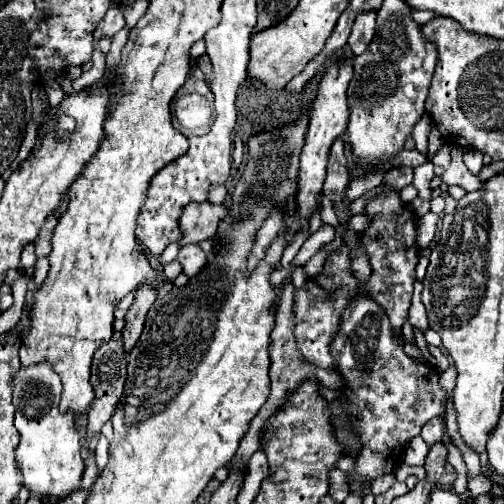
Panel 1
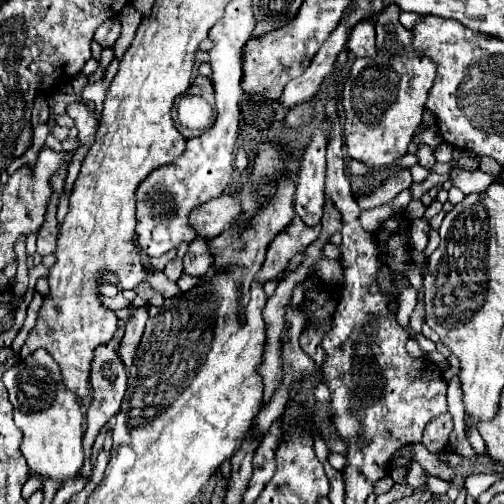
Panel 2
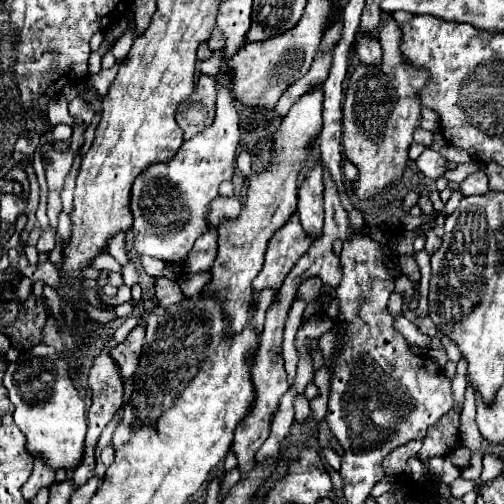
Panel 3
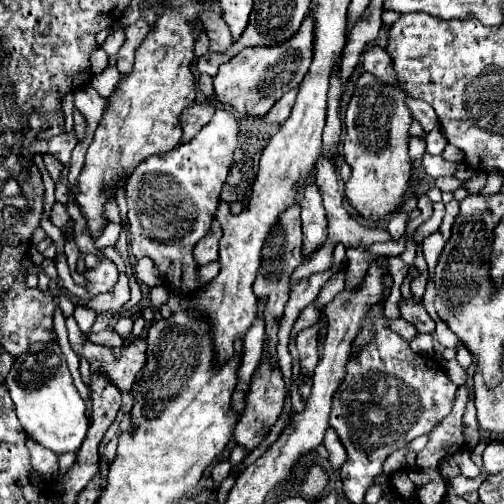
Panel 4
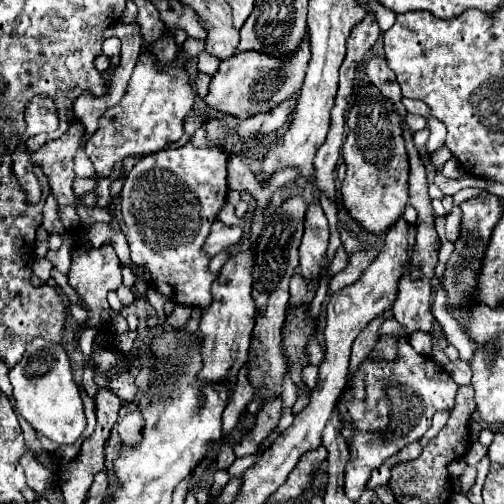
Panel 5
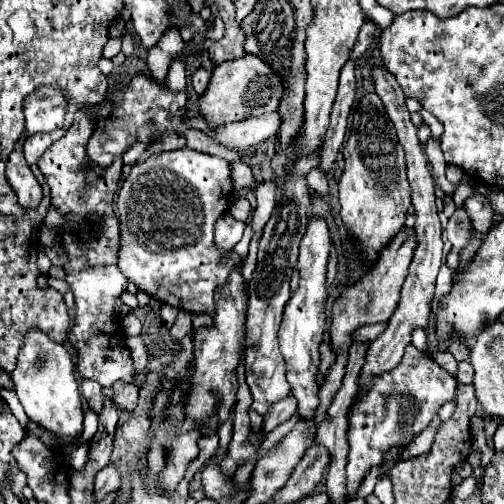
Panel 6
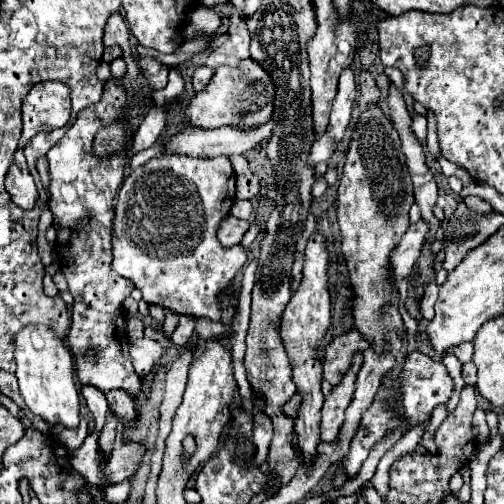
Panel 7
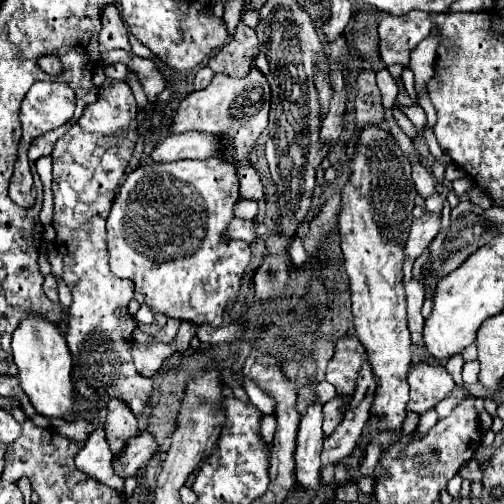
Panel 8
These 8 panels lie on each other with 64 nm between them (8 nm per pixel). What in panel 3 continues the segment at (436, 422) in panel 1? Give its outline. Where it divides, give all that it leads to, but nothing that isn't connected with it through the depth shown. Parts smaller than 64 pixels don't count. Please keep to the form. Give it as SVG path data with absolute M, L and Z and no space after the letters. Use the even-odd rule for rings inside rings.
M452 408L452 412L446 412L436 426L428 428L418 458L426 460L432 456L444 456L452 452L458 446L458 426L460 426L460 412Z

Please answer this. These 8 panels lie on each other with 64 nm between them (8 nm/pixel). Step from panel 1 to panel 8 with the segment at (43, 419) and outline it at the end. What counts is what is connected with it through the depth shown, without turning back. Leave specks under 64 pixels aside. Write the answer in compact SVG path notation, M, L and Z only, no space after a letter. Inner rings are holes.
M28 316L20 322L12 336L14 364L18 366L18 380L34 410L46 418L76 420L74 412L74 384L72 384L72 356L58 326L40 316Z

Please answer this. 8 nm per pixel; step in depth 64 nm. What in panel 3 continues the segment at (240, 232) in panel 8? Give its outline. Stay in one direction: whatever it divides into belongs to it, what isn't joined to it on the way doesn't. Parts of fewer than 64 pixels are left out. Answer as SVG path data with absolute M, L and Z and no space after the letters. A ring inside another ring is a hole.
M210 230L194 242L194 246L188 252L188 258L184 262L186 272L196 274L196 272L206 272L208 268L212 268L212 264L216 260L216 248L218 248L216 240L218 240L216 230Z

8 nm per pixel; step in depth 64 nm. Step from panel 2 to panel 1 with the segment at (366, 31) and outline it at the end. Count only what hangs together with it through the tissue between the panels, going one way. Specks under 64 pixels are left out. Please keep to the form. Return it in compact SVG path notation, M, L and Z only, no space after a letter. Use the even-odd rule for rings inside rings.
M364 12L364 14L356 16L352 34L348 38L348 46L356 56L368 50L368 44L374 36L374 24L376 24L376 12Z

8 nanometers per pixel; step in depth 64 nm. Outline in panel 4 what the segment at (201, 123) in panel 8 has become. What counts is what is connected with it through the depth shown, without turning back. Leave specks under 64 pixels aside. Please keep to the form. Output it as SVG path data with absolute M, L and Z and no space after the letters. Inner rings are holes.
M308 14L300 26L300 30L278 46L252 46L238 52L230 62L222 64L218 74L214 76L214 98L220 104L232 106L246 116L266 114L276 100L298 86L310 70L312 64L312 44L314 44L314 24Z

